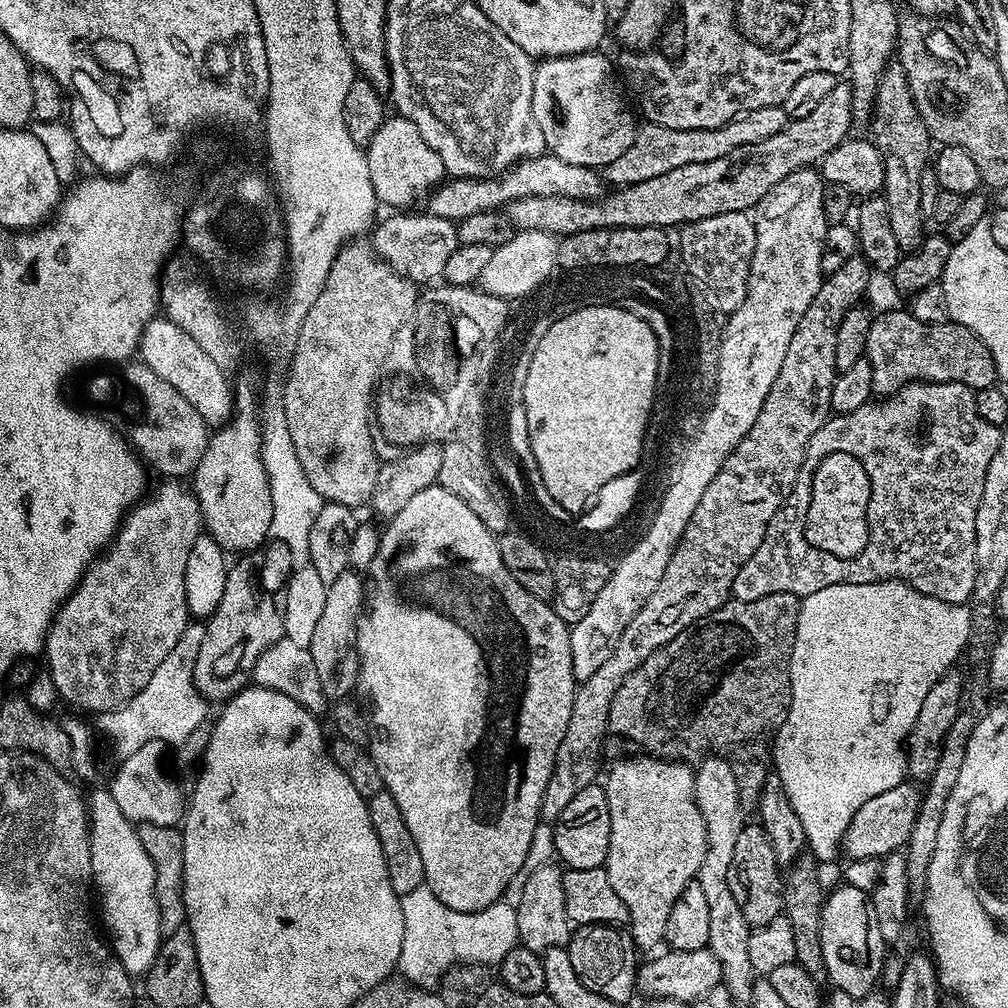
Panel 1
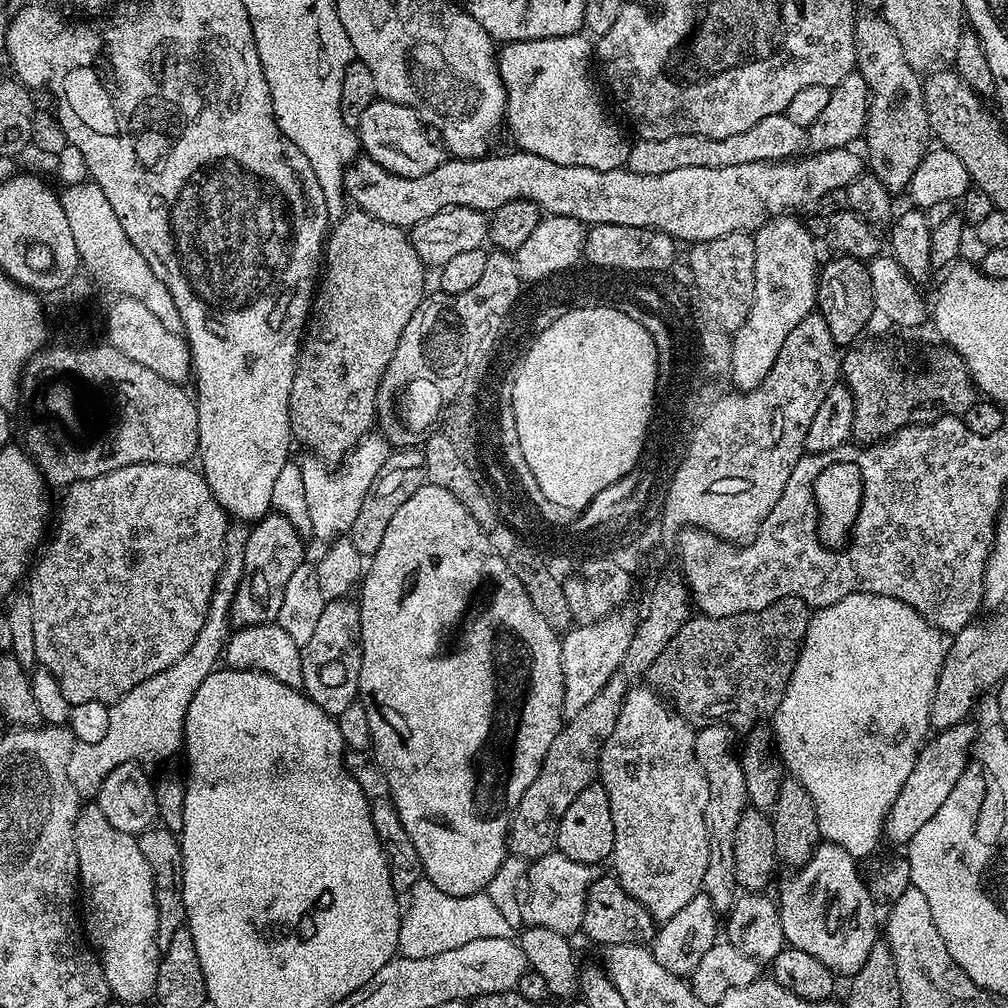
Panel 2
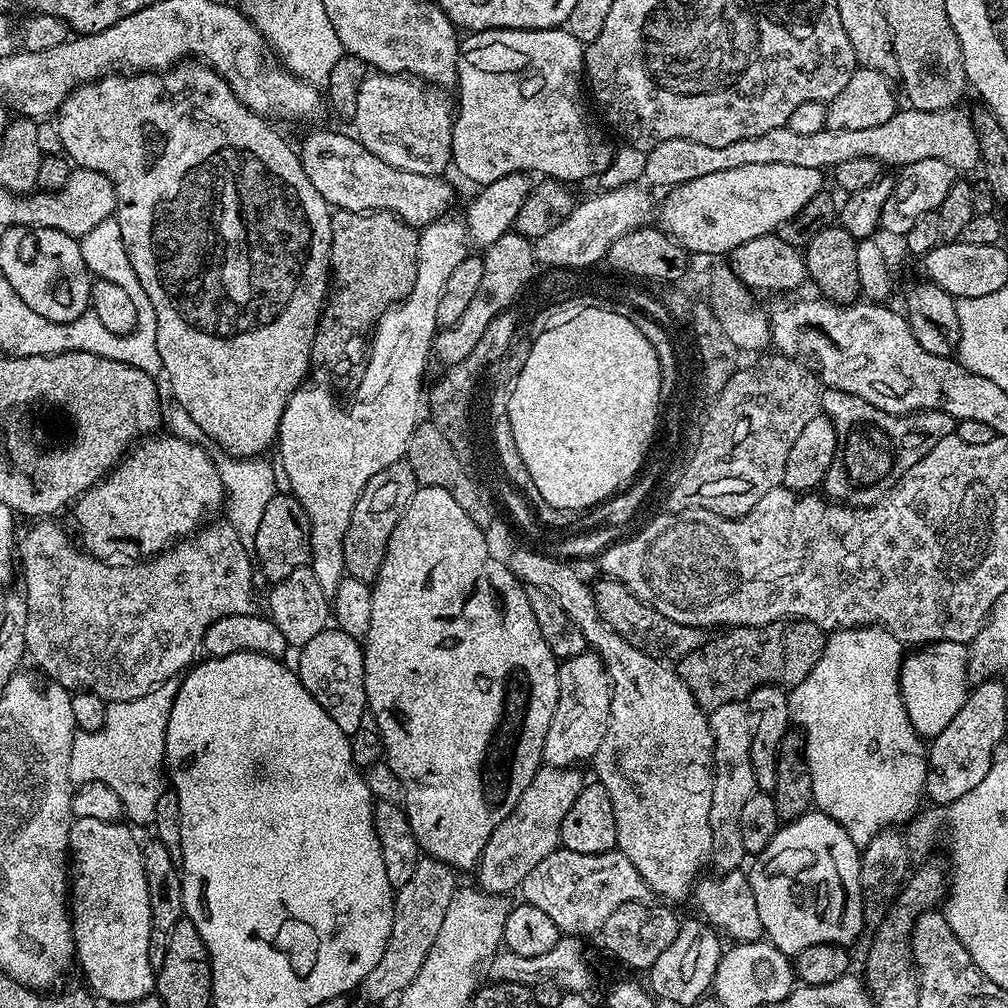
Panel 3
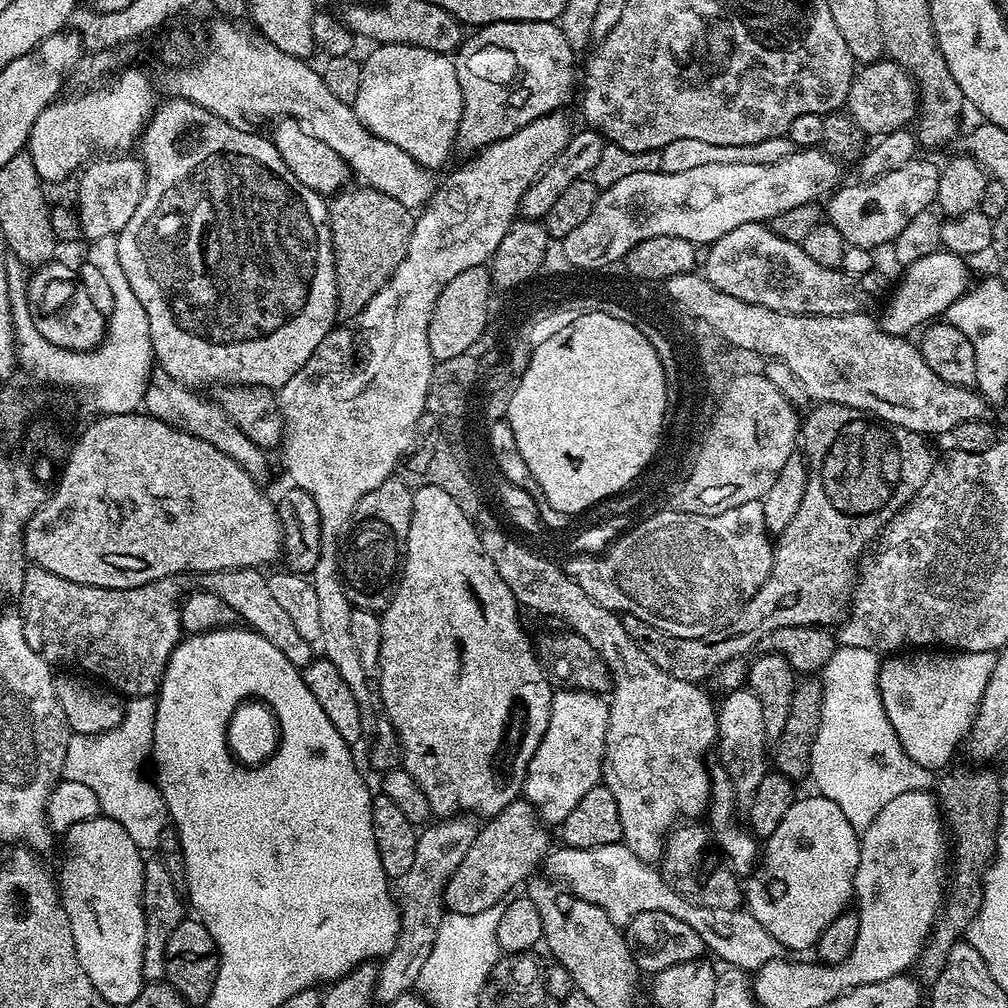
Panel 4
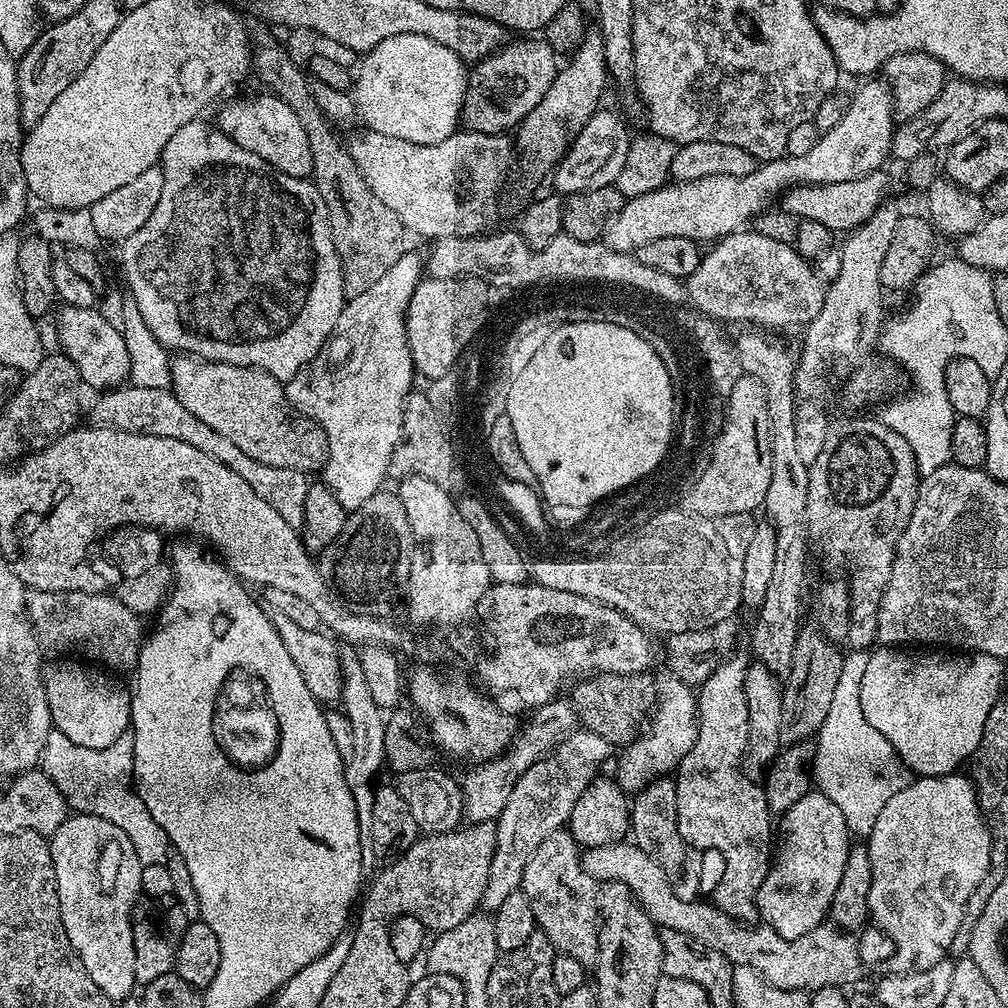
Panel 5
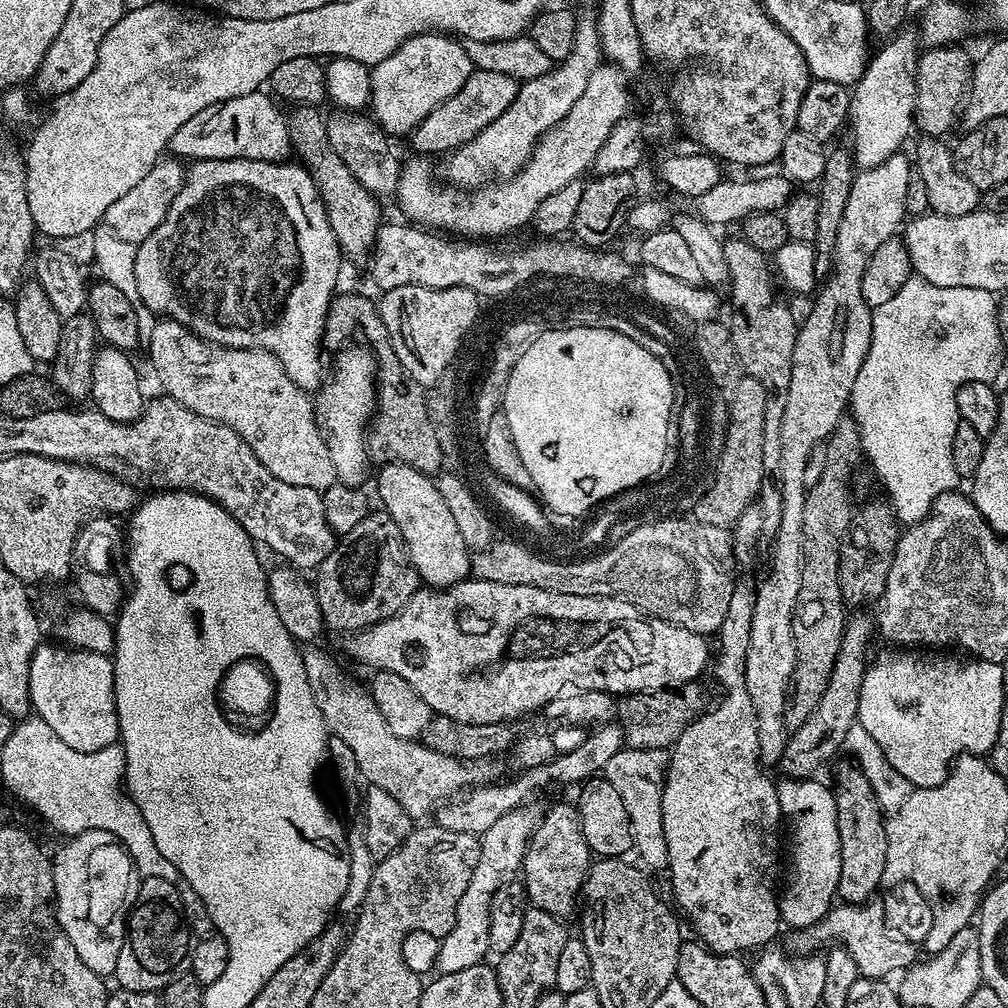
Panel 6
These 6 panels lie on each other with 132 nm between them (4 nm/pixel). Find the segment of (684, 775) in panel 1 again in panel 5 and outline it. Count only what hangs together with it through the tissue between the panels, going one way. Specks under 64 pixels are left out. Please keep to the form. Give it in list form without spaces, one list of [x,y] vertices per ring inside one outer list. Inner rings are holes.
[[[665,676],[665,680],[661,679],[656,685],[658,703],[650,723],[643,729],[639,738],[623,745],[621,752],[624,753],[616,764],[614,779],[629,794],[641,792],[652,780],[659,780],[675,773],[680,766],[680,760],[686,758],[686,754],[690,754],[690,746],[694,746],[698,738],[696,692],[675,676]]]

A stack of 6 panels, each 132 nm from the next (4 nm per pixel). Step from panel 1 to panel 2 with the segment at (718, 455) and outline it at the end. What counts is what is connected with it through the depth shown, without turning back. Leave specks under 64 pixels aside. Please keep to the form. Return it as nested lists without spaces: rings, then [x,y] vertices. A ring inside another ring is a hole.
[[[785,214],[774,216],[761,228],[756,229],[752,236],[754,242],[754,302],[750,306],[750,314],[746,322],[731,337],[739,347],[740,352],[740,378],[739,391],[748,392],[756,388],[770,374],[774,366],[774,358],[778,358],[778,350],[782,350],[782,342],[786,342],[790,330],[802,322],[817,307],[816,286],[821,261],[816,261],[816,240],[808,233],[808,228],[800,220],[795,220],[795,215]],[[617,610],[598,622],[573,626],[563,633],[560,645],[565,717],[574,716],[590,706],[590,702],[594,702],[594,694],[598,694],[598,690],[610,682],[622,658],[626,658],[626,650],[630,650],[630,638],[634,638],[637,623],[637,617],[632,617],[628,610]]]

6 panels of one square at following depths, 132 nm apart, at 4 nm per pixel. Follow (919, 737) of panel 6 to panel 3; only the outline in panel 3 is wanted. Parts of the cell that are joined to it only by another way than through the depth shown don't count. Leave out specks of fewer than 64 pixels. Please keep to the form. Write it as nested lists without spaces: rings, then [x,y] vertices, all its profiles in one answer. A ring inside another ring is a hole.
[[[939,640],[919,645],[905,655],[900,666],[900,693],[906,714],[920,737],[931,738],[942,734],[942,730],[950,726],[954,714],[962,710],[970,691],[968,650],[968,644]]]

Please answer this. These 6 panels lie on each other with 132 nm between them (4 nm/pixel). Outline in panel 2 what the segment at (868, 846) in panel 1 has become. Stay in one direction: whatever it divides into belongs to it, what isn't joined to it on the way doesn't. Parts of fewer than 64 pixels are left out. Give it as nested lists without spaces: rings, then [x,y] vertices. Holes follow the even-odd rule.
[[[965,722],[939,729],[925,743],[914,762],[914,770],[910,770],[910,778],[906,778],[906,783],[898,792],[898,798],[894,798],[892,809],[884,818],[882,832],[885,837],[889,836],[900,846],[907,845],[914,834],[918,834],[918,830],[926,826],[926,822],[936,818],[938,810],[942,810],[942,802],[950,798],[950,790],[958,786],[958,778],[962,778],[962,774],[968,769],[970,753],[977,735],[978,728],[972,722]]]

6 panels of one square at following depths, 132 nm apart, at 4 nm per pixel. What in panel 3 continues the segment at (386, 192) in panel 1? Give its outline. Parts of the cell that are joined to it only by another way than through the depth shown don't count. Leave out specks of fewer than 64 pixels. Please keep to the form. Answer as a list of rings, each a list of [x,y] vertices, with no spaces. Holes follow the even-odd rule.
[[[373,71],[362,82],[362,90],[358,92],[358,110],[354,121],[354,135],[370,154],[378,154],[382,162],[390,162],[390,166],[398,166],[398,170],[410,170],[414,174],[426,174],[427,176],[444,176],[447,168],[452,164],[452,121],[454,119],[453,105],[448,105],[448,100],[443,96],[439,87],[423,83],[411,76],[391,76],[388,72]]]

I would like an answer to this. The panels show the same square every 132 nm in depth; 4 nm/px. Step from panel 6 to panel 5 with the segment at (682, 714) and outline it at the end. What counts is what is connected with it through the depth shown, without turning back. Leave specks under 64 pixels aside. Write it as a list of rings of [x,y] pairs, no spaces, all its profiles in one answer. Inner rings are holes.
[[[606,672],[575,681],[571,685],[570,699],[576,708],[579,723],[587,731],[598,734],[598,738],[606,738],[610,745],[623,746],[632,743],[637,739],[638,729],[653,715],[658,703],[657,681],[650,677],[648,674],[623,676]]]

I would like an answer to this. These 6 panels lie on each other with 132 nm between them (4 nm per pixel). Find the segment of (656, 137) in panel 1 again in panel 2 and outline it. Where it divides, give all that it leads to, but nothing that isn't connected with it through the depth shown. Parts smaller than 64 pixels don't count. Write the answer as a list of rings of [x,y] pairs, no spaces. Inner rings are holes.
[[[783,112],[770,114],[770,118],[762,118],[755,126],[750,126],[743,134],[734,134],[730,138],[706,138],[694,134],[682,134],[674,138],[661,140],[637,139],[629,147],[628,171],[643,176],[666,174],[670,170],[682,170],[686,166],[706,166],[721,168],[722,166],[742,166],[750,162],[775,162],[791,160],[805,151],[808,133],[802,126],[790,122]]]

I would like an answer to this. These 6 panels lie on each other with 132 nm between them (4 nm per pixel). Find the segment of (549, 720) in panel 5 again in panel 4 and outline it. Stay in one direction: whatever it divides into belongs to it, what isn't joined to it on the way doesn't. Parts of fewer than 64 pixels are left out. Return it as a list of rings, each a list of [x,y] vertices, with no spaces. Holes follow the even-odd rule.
[[[457,814],[437,819],[429,823],[416,837],[414,850],[414,866],[406,870],[406,874],[398,881],[398,907],[400,910],[400,933],[394,950],[379,961],[376,973],[376,1000],[381,1005],[388,1005],[394,998],[413,991],[418,982],[418,974],[422,970],[426,958],[430,958],[430,950],[434,938],[438,938],[440,923],[444,921],[444,887],[448,879],[462,866],[462,858],[466,858],[466,850],[474,843],[478,831],[478,820],[472,814]]]

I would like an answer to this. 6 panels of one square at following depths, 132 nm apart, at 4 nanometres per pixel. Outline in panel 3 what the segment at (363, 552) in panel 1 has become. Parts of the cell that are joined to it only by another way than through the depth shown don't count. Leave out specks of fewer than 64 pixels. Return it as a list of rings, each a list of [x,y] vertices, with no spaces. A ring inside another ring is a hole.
[[[329,626],[324,631],[314,634],[310,642],[299,649],[300,661],[294,664],[294,671],[299,676],[302,686],[310,690],[314,702],[334,718],[338,730],[351,738],[364,712],[368,711],[368,699],[364,689],[364,650],[361,641],[350,638],[341,628]]]

